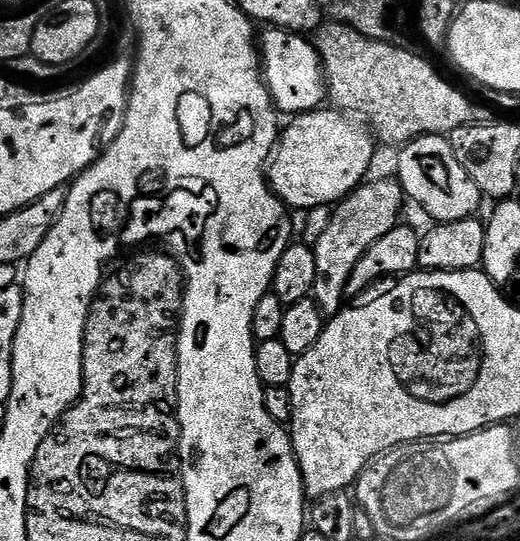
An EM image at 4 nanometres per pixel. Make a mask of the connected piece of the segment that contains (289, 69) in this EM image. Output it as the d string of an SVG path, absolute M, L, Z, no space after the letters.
M269 27L267 31L265 36L259 37L258 51L262 57L264 85L268 87L268 92L276 103L277 113L284 115L285 112L285 117L291 118L307 112L321 111L328 100L328 83L324 77L324 63L320 61L320 53L313 47L311 39L298 32L289 32L287 28Z

